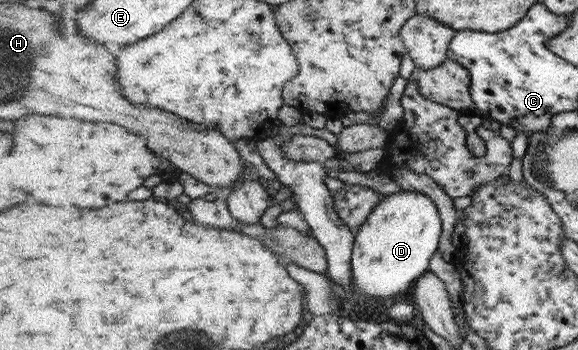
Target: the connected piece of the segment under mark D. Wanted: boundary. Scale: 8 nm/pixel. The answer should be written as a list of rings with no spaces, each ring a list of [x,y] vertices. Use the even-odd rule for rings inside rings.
[[[399,191],[389,194],[376,205],[367,221],[358,227],[352,250],[352,285],[360,295],[360,311],[380,316],[380,307],[387,305],[398,295],[406,293],[416,279],[430,267],[432,257],[438,251],[442,222],[434,199],[418,191]]]

